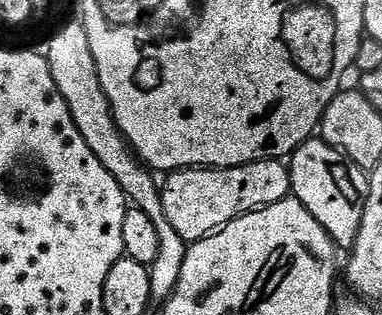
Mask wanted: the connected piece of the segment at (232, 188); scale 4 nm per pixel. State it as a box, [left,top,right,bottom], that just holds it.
[160,159,292,245]

